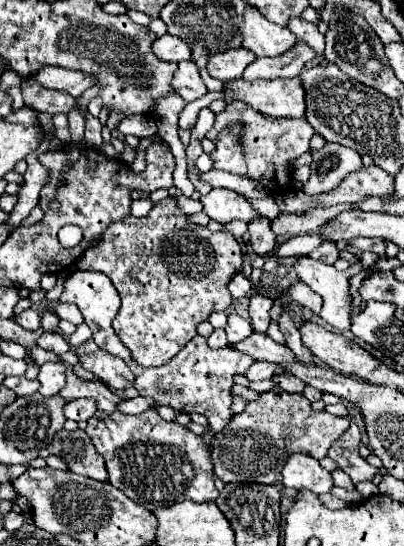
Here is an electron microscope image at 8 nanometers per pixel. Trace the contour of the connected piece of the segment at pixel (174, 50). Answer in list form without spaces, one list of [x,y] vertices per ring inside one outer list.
[[[164,34],[162,38],[158,38],[158,42],[154,42],[154,54],[160,60],[168,60],[168,62],[192,60],[192,46],[182,38],[174,38],[172,34]]]

